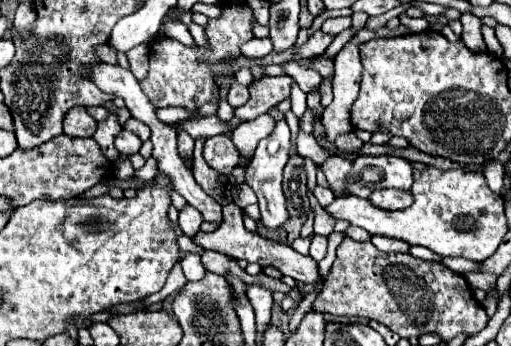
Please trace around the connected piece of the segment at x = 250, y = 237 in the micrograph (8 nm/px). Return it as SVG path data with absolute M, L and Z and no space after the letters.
M234 202L228 204L228 206L224 206L224 220L222 220L220 228L214 230L214 232L210 232L210 234L198 232L194 236L194 242L200 244L206 250L218 250L218 252L228 254L228 256L232 256L236 260L244 258L248 262L256 262L262 268L264 266L276 266L278 270L282 270L284 276L290 276L296 282L304 282L304 284L316 284L318 282L318 264L310 256L302 256L296 250L292 250L290 246L284 246L284 244L272 242L268 238L262 238L256 232L248 232L244 228L244 224L242 224L242 210Z

